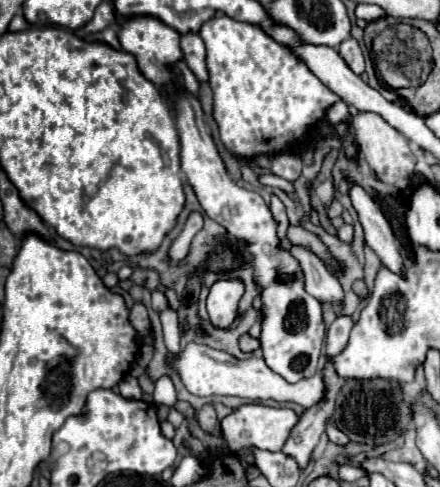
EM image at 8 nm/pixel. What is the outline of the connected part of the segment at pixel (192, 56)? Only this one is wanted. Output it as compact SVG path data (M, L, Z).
M185 33L181 35L181 51L187 67L195 73L199 81L207 81L207 65L205 65L205 45L199 37L199 33Z

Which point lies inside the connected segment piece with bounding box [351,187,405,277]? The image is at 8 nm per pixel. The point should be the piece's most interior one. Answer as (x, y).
(378, 234)

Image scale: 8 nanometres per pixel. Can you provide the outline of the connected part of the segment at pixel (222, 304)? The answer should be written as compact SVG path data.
M217 281L207 297L207 311L215 327L229 327L237 313L237 303L243 295L241 281Z

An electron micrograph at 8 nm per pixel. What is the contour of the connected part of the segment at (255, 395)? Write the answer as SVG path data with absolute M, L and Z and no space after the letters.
M187 343L177 355L165 359L165 365L171 367L187 391L193 395L237 395L245 399L275 399L275 401L293 401L303 407L313 407L325 397L323 375L315 373L305 381L287 383L281 375L273 373L263 361L261 347L255 351L255 357L241 361L229 353L215 351L201 343Z

